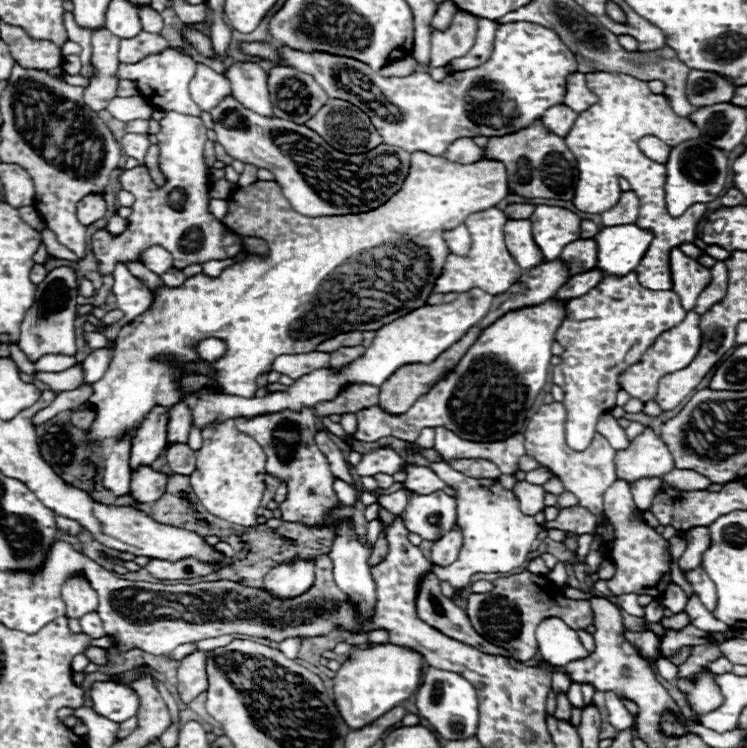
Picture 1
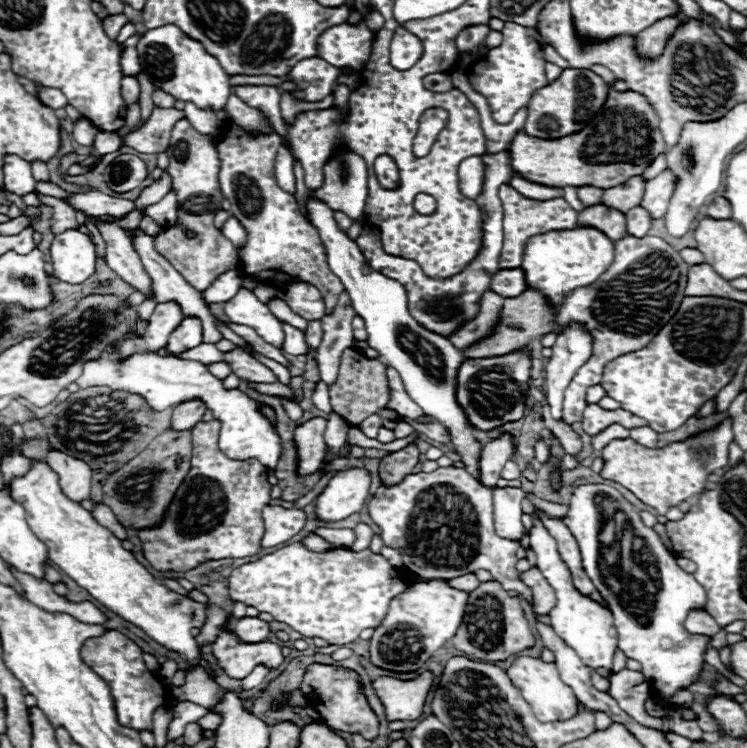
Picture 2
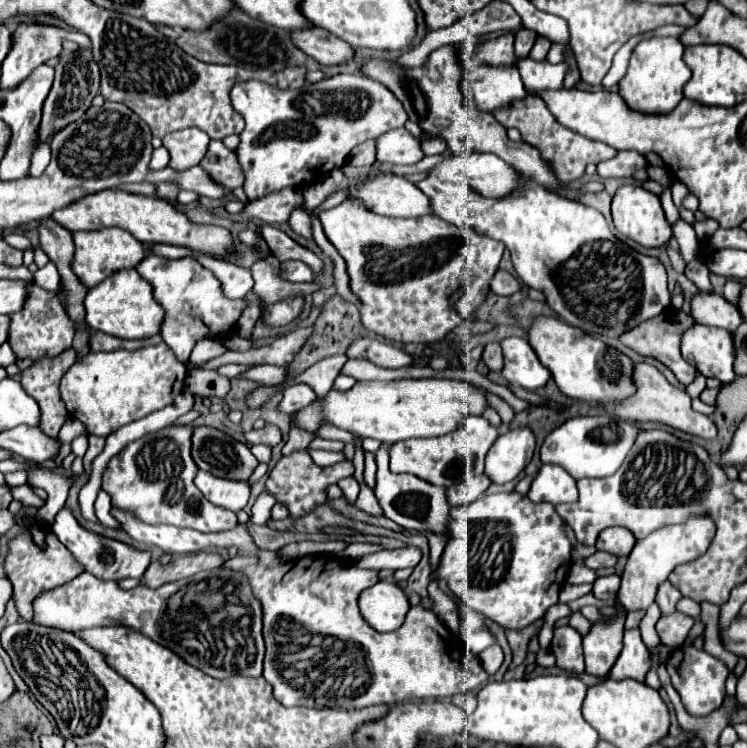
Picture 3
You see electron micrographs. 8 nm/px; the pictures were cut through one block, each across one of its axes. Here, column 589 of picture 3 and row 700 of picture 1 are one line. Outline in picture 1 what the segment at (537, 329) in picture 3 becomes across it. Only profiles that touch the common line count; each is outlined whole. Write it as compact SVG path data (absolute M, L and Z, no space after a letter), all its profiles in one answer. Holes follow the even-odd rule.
M380 644L366 650L354 650L334 676L334 704L350 730L360 730L410 698L420 686L422 656L414 650Z

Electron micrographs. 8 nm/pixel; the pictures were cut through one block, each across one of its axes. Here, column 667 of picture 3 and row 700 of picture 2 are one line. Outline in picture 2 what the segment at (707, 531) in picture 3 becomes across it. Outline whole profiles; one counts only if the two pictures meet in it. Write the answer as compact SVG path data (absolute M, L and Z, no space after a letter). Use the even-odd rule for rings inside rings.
M522 656L522 658L516 658L514 664L508 668L508 676L516 684L516 688L522 692L524 700L532 706L532 710L540 722L568 720L578 714L578 698L572 692L572 688L562 682L562 678L558 676L558 668L554 664L542 662L538 658Z

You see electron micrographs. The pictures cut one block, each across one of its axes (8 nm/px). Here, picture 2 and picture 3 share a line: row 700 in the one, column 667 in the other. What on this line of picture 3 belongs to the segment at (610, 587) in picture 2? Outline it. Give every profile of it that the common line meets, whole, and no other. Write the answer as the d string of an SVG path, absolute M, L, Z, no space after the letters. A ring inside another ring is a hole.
M694 646L676 648L672 652L666 668L672 678L672 686L678 690L682 704L686 706L686 710L692 716L708 716L710 712L714 712L716 708L722 706L724 682L726 682L730 670L726 670L726 666L722 666L722 662L718 662L718 658L706 654L704 650L696 650Z

